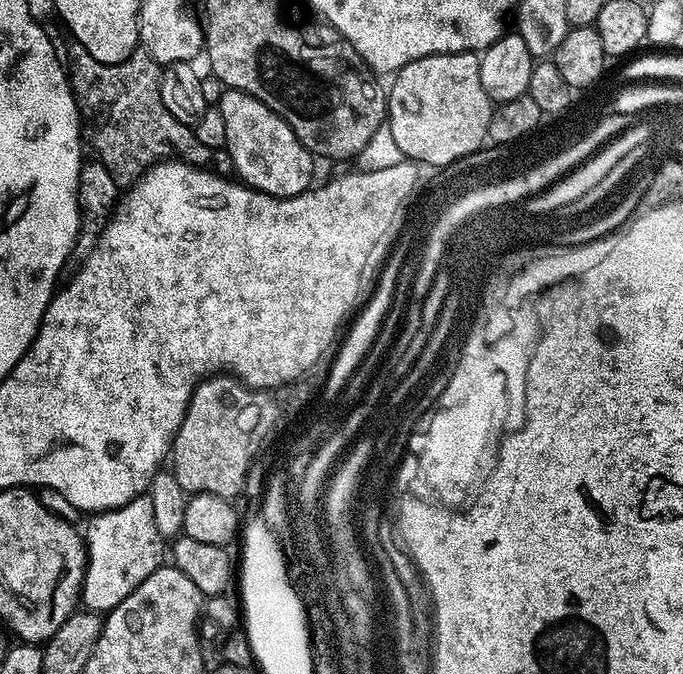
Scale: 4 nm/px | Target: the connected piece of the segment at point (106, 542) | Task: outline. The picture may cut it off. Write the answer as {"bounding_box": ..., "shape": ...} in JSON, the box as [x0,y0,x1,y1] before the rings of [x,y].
{"bounding_box":[81,494,166,614],"shape":[[[148,494],[126,502],[126,506],[97,512],[89,520],[92,521],[84,530],[88,562],[81,588],[81,603],[87,611],[106,614],[163,565],[166,538],[158,533],[153,503]]]}

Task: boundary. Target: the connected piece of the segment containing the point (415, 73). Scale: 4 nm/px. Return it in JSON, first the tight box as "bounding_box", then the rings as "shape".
{"bounding_box":[386,52,494,169],"shape":[[[455,52],[454,54],[434,54],[426,58],[418,58],[395,73],[392,89],[386,92],[388,115],[386,126],[390,134],[394,134],[394,142],[398,142],[398,150],[402,150],[405,158],[417,165],[429,164],[429,169],[445,168],[448,164],[485,147],[488,140],[488,127],[494,102],[482,90],[482,78],[478,74],[480,58],[474,52]]]}

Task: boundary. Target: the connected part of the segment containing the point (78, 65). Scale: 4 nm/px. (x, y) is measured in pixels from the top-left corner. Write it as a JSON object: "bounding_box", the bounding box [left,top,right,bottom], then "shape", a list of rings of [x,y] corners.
{"bounding_box":[70,43,232,188],"shape":[[[73,43],[71,47],[70,83],[87,139],[92,139],[92,148],[97,152],[93,153],[108,167],[119,188],[131,188],[153,164],[169,158],[197,166],[211,165],[221,174],[232,172],[227,151],[202,146],[195,131],[168,112],[160,93],[162,68],[153,56],[138,50],[122,62],[103,64],[81,44]]]}

